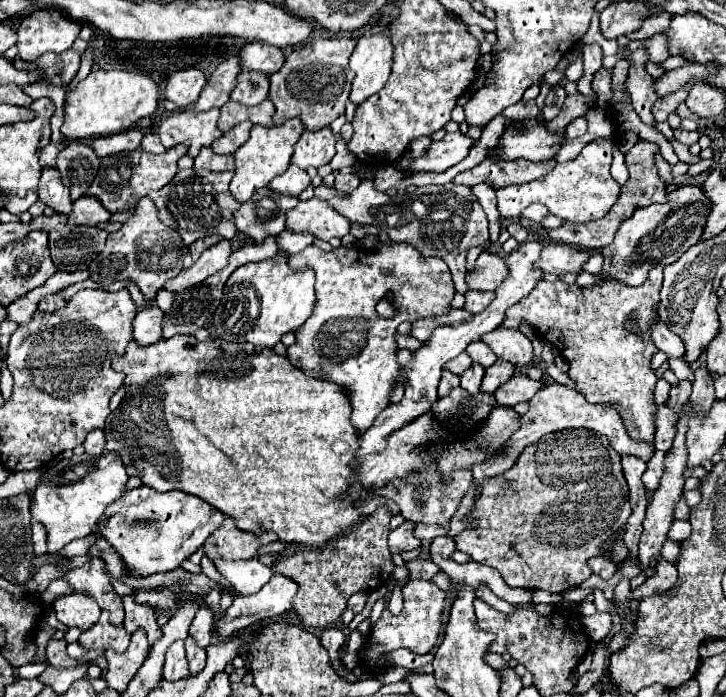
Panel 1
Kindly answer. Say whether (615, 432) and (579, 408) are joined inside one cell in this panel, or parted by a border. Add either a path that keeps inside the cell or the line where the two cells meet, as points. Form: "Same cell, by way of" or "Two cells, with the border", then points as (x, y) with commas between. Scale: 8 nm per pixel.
Same cell, by way of (598, 419)

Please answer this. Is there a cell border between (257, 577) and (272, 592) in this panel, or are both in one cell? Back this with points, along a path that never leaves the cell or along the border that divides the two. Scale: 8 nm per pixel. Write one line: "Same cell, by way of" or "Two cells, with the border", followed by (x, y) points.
Two cells, with the border (238, 595), (251, 596), (256, 594), (256, 592), (259, 592), (270, 581), (270, 578), (272, 578), (273, 575)

